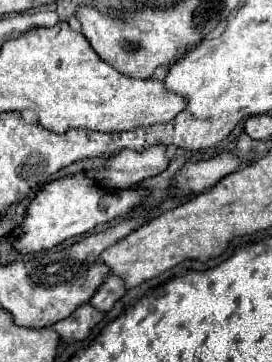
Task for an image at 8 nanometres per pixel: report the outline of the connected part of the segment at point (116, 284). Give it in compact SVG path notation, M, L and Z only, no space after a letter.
M110 274L110 276L104 280L102 288L98 288L98 292L92 296L90 302L92 302L92 306L96 306L96 308L108 312L108 310L114 308L114 304L116 304L126 292L128 292L128 288L124 286L124 280L122 280L120 276Z

